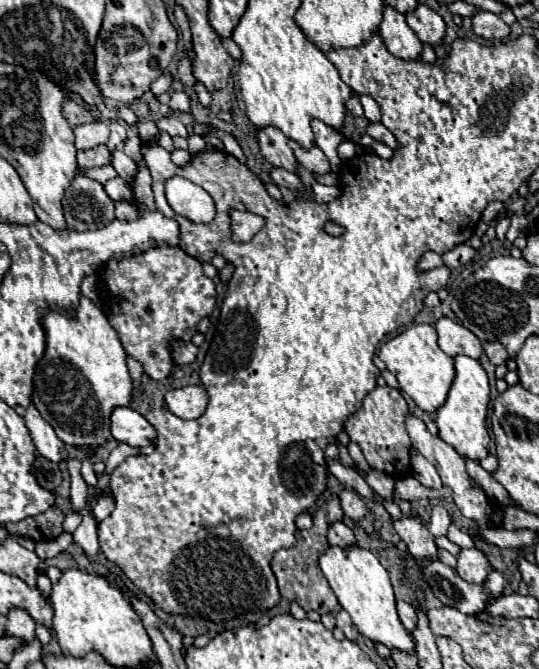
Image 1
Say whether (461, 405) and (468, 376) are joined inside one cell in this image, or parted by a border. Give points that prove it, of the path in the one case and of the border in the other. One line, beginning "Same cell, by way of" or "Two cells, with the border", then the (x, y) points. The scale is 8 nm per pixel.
Same cell, by way of (473, 403)

